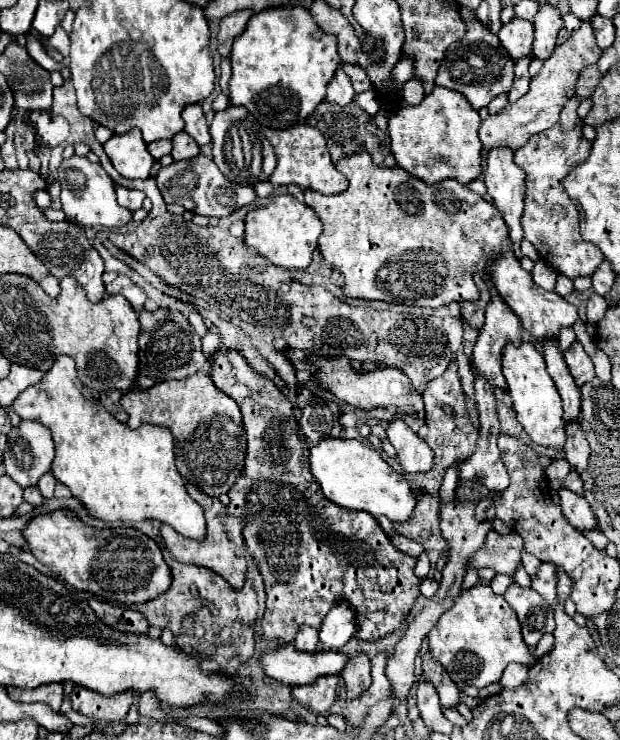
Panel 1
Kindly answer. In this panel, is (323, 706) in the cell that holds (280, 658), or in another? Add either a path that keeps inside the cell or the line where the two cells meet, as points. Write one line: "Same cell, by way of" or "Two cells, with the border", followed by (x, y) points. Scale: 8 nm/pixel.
Two cells, with the border (293, 686), (308, 685), (314, 683), (316, 680), (318, 680), (319, 677), (324, 676), (339, 677)

